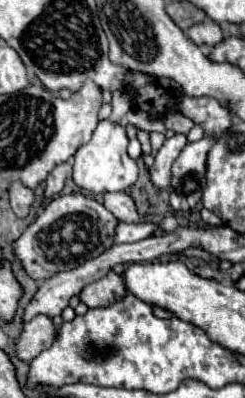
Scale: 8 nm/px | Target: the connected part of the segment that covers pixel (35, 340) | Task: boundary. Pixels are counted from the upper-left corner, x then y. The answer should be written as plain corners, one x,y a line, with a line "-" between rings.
39,314
31,322
23,326
21,336
17,338
17,356
25,362
31,362
41,350
49,348
53,340
57,338
59,326
53,322
53,318

